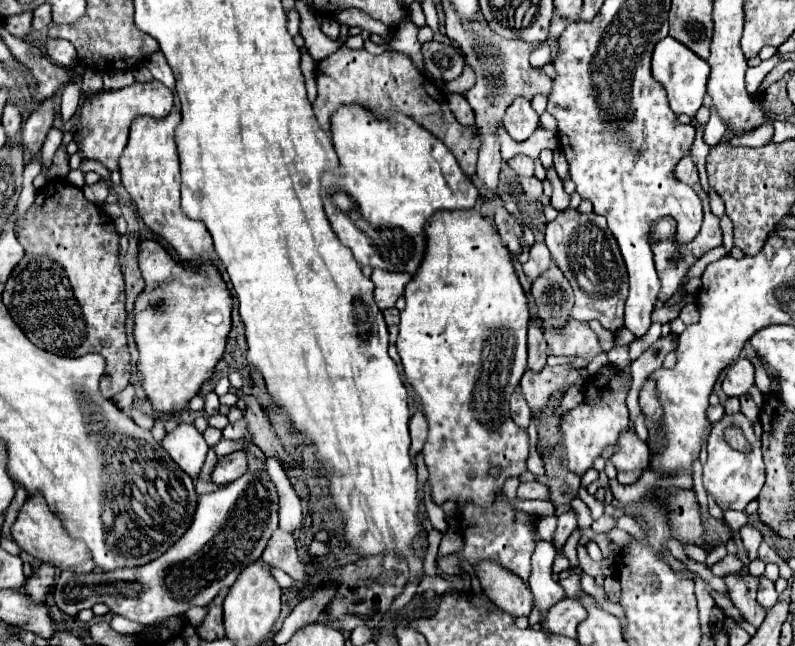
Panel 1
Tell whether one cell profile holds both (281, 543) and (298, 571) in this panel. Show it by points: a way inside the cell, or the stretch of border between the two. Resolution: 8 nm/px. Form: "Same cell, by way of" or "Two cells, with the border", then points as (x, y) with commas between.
Same cell, by way of (286, 559)

